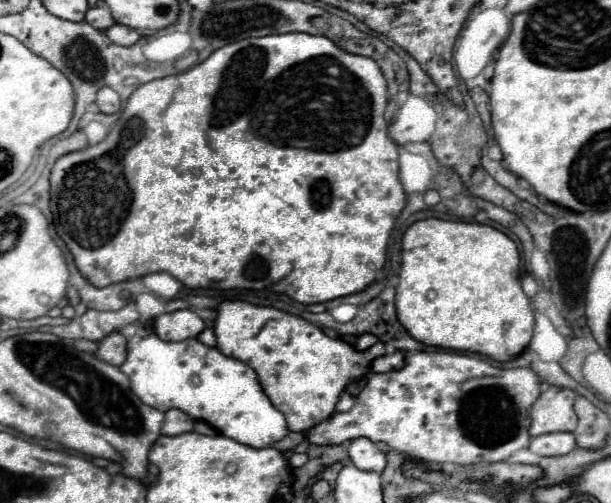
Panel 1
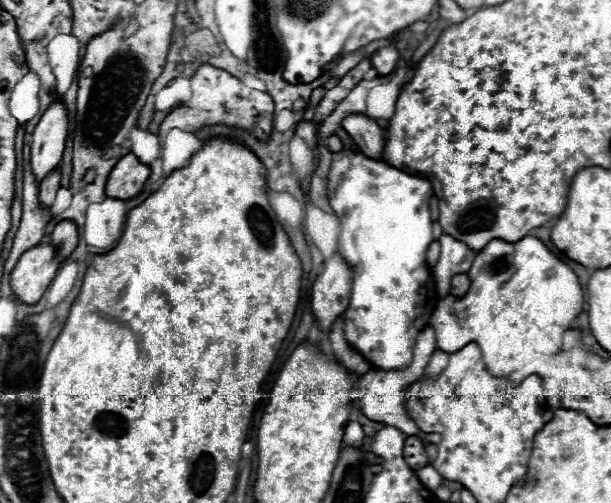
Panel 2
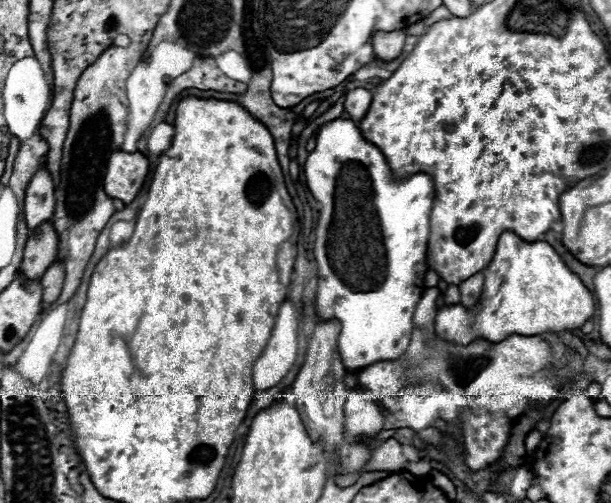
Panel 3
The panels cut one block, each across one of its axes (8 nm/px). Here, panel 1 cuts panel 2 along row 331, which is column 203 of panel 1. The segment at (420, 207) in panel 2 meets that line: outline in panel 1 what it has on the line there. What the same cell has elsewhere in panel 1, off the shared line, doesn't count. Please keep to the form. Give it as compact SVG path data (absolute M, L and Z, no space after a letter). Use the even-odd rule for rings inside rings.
M154 320L136 322L136 334L128 338L126 344L126 360L120 370L130 378L130 390L148 406L164 412L170 408L184 410L192 420L202 420L210 424L218 434L228 436L240 444L252 448L268 448L274 442L282 440L288 434L288 426L284 414L280 414L264 394L256 372L234 358L220 354L220 350L204 346L198 338L190 338L184 342L164 342L154 332Z

